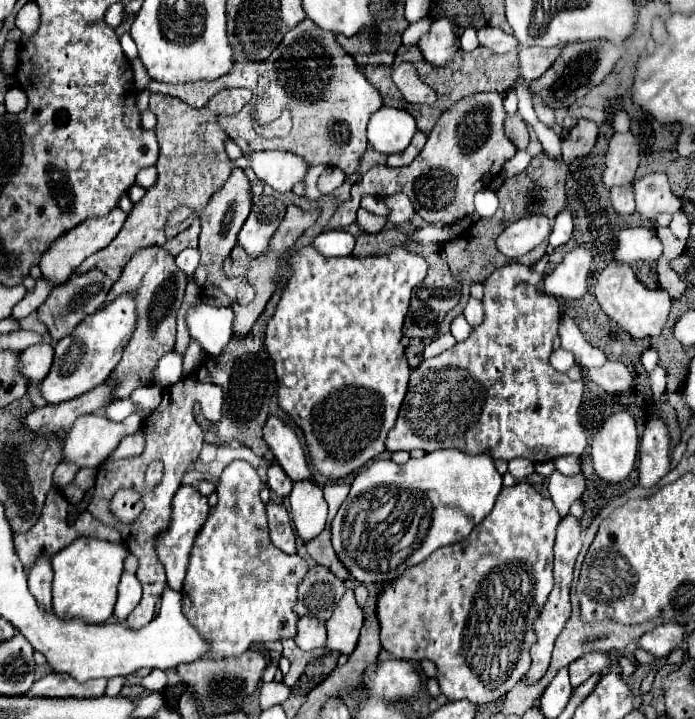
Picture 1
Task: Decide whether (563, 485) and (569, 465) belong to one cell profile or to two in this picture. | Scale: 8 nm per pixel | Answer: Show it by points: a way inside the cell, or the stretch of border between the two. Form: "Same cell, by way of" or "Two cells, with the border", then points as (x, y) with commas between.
Two cells, with the border (555, 469), (558, 470), (558, 472), (565, 474), (566, 476), (575, 476), (576, 474), (583, 472)

